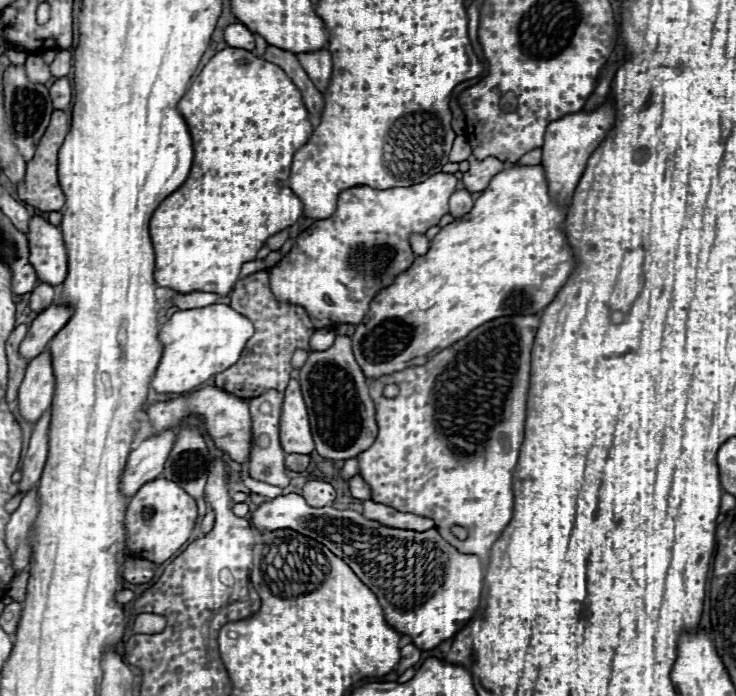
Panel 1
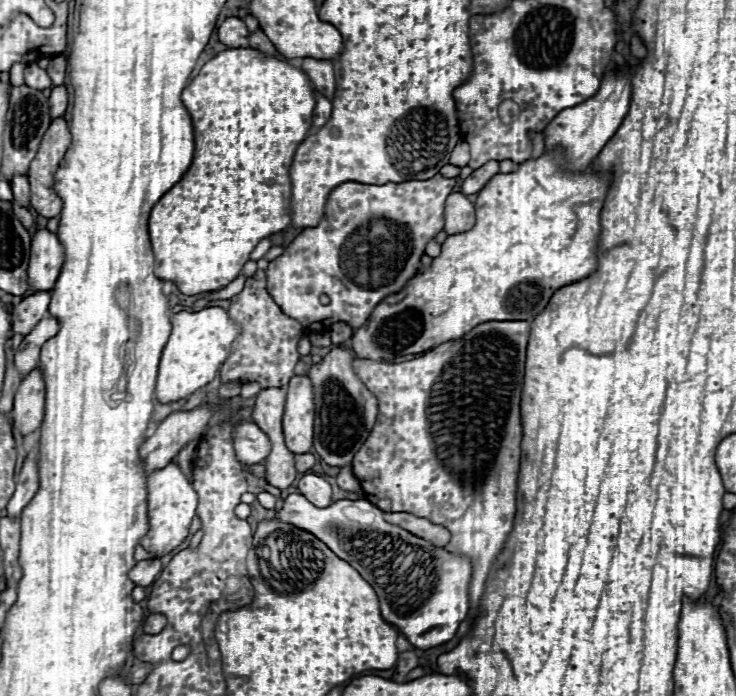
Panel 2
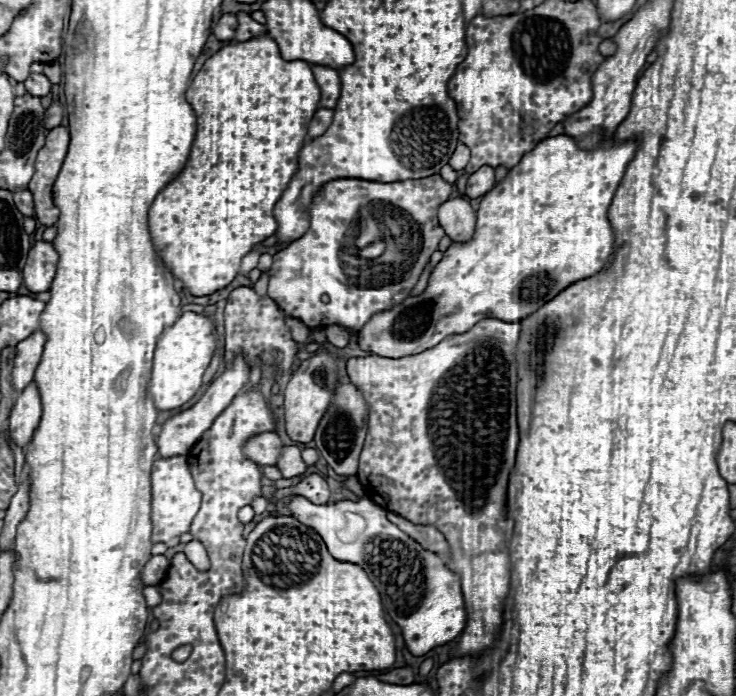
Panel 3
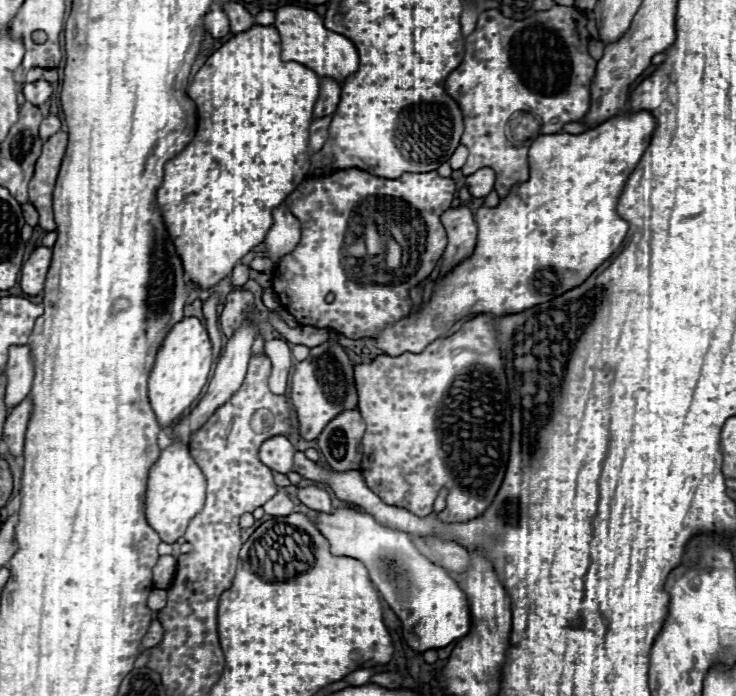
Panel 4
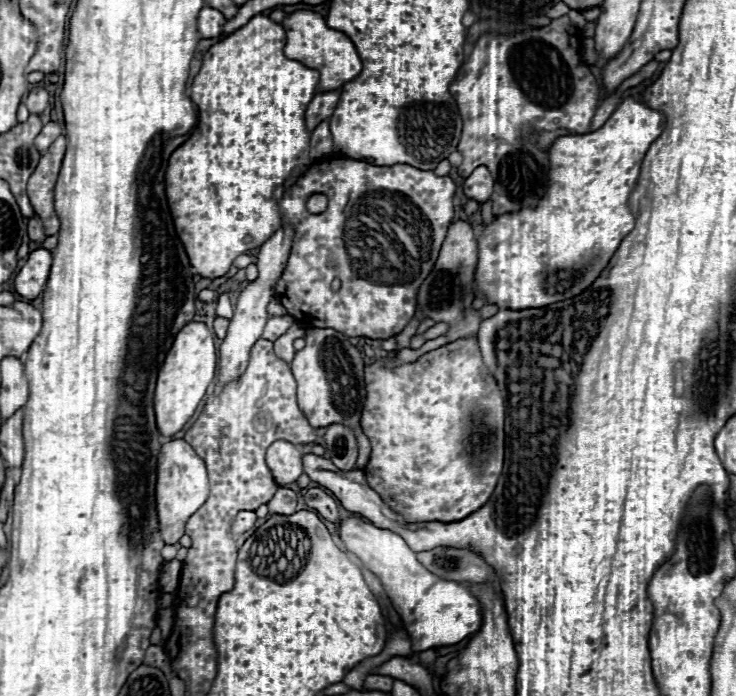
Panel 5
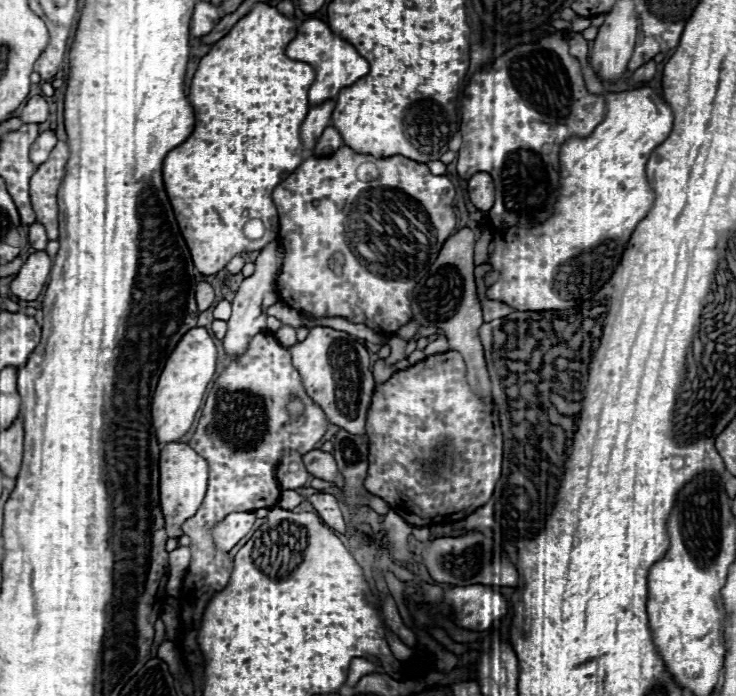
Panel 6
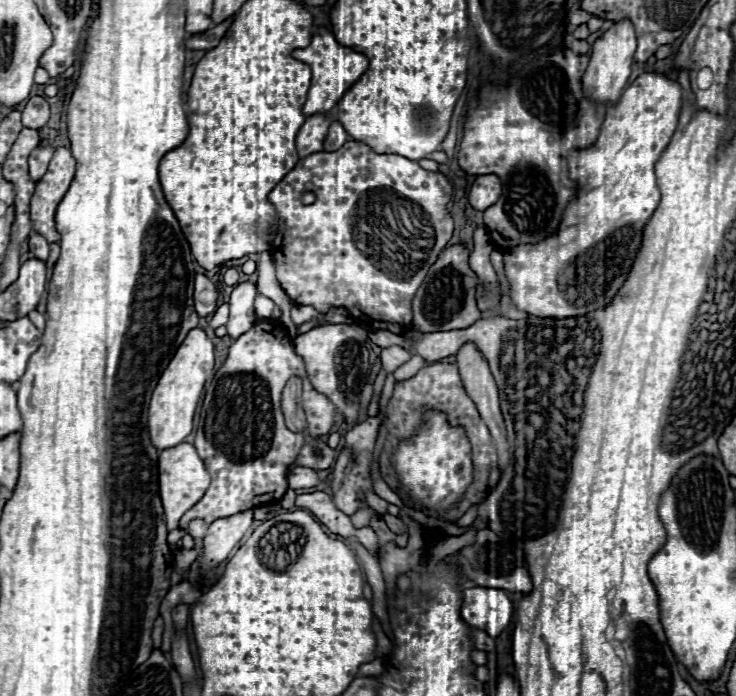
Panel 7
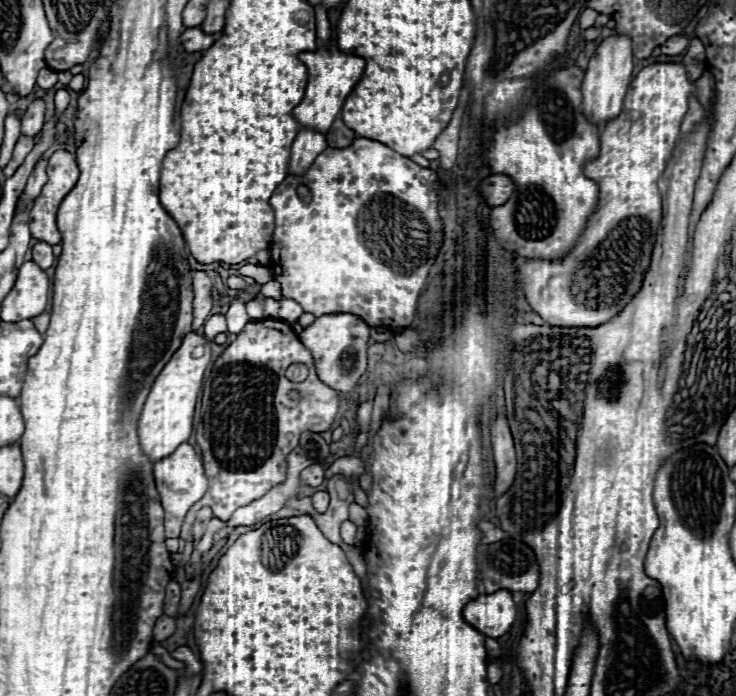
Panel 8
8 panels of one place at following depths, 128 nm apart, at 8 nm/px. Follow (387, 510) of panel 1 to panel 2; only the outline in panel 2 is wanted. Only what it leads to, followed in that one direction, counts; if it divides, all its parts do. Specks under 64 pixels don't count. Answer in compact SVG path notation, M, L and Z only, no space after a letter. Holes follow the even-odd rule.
M384 512L386 522L402 526L404 530L412 532L414 536L420 536L424 540L430 540L438 546L444 546L450 540L450 532L438 524L432 524L426 518L418 518L414 514L406 514L406 512Z

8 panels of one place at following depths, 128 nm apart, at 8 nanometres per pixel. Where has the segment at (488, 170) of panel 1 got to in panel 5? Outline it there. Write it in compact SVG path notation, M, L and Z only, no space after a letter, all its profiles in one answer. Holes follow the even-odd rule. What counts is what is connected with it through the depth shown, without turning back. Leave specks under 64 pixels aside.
M478 166L464 182L464 194L478 202L486 202L492 194L492 188L494 188L494 178L490 176L486 166Z

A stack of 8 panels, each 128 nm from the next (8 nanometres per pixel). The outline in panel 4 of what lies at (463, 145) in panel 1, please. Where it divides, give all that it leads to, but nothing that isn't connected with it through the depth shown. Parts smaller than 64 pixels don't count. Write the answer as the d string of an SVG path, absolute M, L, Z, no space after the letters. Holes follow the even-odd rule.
M458 146L458 150L456 150L456 152L452 154L452 158L450 158L450 166L452 166L452 170L460 170L460 168L464 166L466 158L468 158L468 150L466 150L466 146Z

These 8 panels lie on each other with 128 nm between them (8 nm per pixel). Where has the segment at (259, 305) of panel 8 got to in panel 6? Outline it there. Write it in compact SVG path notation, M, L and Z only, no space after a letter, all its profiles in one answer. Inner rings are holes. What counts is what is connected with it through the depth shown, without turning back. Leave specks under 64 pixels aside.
M280 302L274 304L274 306L270 306L270 308L268 308L268 314L270 314L270 316L276 316L280 322L290 324L290 326L294 326L294 328L302 326L302 316L300 316L300 312L292 310L292 308L288 308L288 306L280 304Z

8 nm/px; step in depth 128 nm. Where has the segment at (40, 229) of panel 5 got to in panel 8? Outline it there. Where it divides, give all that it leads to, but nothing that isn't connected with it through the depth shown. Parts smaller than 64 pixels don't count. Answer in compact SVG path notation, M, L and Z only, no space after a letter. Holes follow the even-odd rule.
M38 242L32 246L32 260L40 266L40 268L50 268L52 262L54 262L54 256L52 256L52 246L46 244L46 242Z

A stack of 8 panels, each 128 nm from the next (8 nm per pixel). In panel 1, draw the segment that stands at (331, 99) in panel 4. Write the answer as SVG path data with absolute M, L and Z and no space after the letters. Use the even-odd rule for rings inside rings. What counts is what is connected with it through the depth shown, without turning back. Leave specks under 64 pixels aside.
M326 48L316 50L316 52L298 52L296 54L302 68L306 70L306 74L310 76L310 80L314 82L314 86L324 92L330 80L330 72L332 72L332 60L330 60L330 52Z

